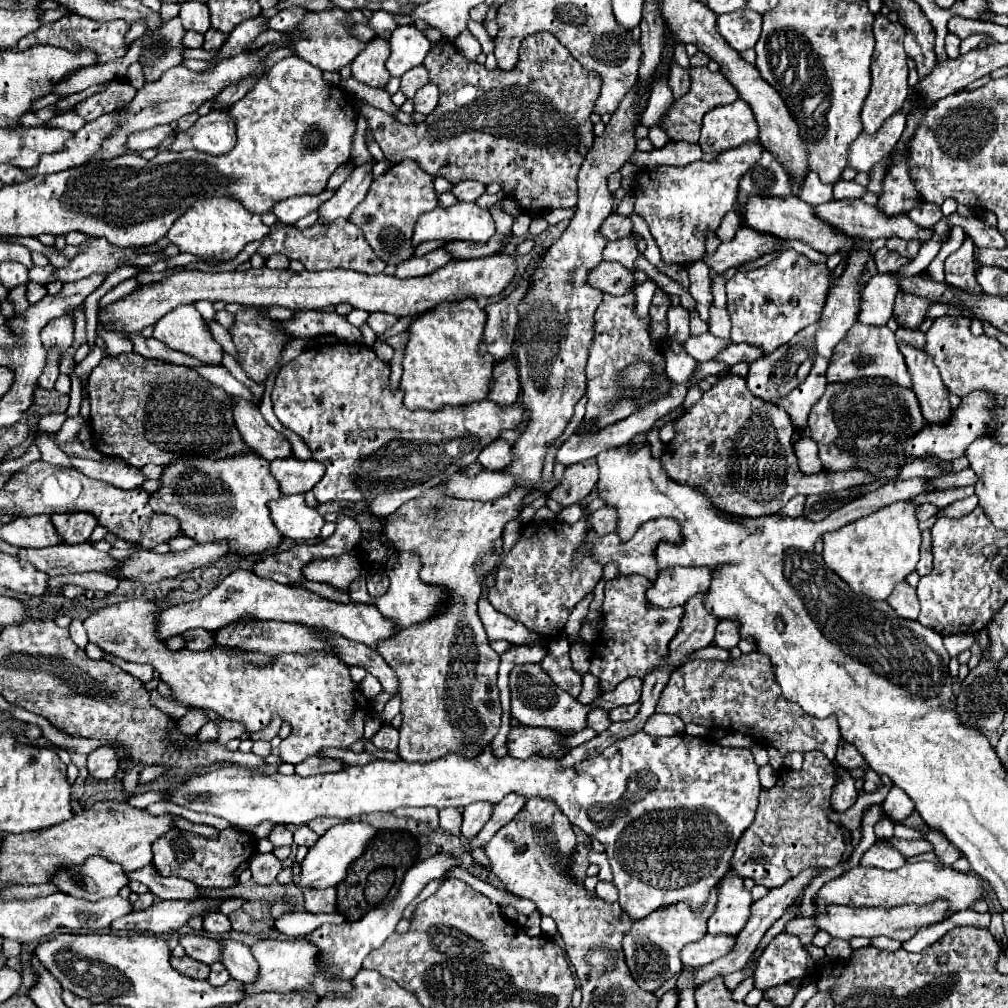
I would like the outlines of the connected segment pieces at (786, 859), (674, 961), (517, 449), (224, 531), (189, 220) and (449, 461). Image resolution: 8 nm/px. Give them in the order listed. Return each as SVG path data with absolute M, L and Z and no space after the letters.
M819 750L805 752L799 772L779 770L777 786L773 786L773 790L761 790L757 816L741 836L741 842L737 842L731 862L733 870L743 878L753 878L765 888L777 888L795 878L801 870L835 868L847 850L841 826L829 820L835 784L837 772Z
M715 890L711 892L705 908L701 914L693 914L687 904L675 904L675 906L665 906L653 914L649 914L645 920L635 920L631 930L625 934L623 940L623 952L627 966L631 970L633 980L637 986L645 992L655 992L657 988L663 986L669 978L677 976L683 968L681 964L681 950L689 942L697 942L707 934L707 920L715 910Z
M637 86L622 100L611 116L605 132L595 136L589 154L579 170L579 202L577 212L565 228L563 236L551 244L543 264L531 278L531 288L519 306L519 324L515 346L519 358L519 376L523 384L523 404L529 410L529 422L511 448L513 460L503 474L513 474L521 482L539 482L547 450L565 432L573 408L585 394L585 366L589 346L593 344L593 316L601 304L601 290L587 284L587 274L603 258L601 252L607 240L597 232L603 220L613 212L613 198L607 190L607 176L619 170L635 150L634 130L638 125L635 114Z
M189 454L165 466L159 480L161 488L149 496L151 508L177 518L181 532L195 542L229 540L231 552L237 554L259 554L281 542L267 508L267 502L277 500L281 492L269 472L269 460L259 454L235 454L223 460Z
M209 196L197 200L177 222L173 222L167 238L181 248L181 252L197 254L197 256L217 256L219 260L231 260L237 256L249 242L261 240L269 234L269 226L261 222L261 216L247 212L241 202L235 198Z
M337 342L331 348L309 348L279 370L271 390L275 416L305 440L313 460L325 464L325 476L313 488L317 502L369 502L373 514L389 516L407 500L475 462L481 448L493 442L501 430L515 428L521 422L521 406L495 412L495 404L487 400L469 402L469 406L443 406L441 410L409 410L403 404L401 390L389 390L389 372L389 366L375 356L373 348L347 342Z

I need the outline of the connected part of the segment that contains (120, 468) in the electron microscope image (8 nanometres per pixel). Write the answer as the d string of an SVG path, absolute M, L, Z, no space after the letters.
M69 456L69 460L71 460L71 466L81 470L85 476L95 478L95 480L103 480L103 482L113 484L123 490L137 488L145 482L141 470L135 466L127 466L127 464L119 464L119 462L105 464L105 462L95 462L95 460L83 460L77 456Z

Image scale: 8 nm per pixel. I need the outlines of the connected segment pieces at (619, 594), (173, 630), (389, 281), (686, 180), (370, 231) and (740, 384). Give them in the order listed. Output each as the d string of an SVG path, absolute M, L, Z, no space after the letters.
M617 576L613 580L605 582L605 602L603 602L603 622L605 628L597 634L599 644L605 648L599 648L597 654L593 654L591 674L599 678L601 690L613 690L621 680L629 676L643 678L649 670L657 668L661 664L661 658L667 654L669 638L675 636L683 606L677 608L653 608L645 600L645 590L651 586L647 578L641 576Z
M235 570L229 576L225 576L209 594L205 594L201 600L193 600L187 604L179 604L173 608L167 608L159 614L159 626L157 636L169 638L175 634L183 634L191 628L205 628L205 630L217 630L221 626L227 626L231 622L241 620L243 616L257 618L257 620L283 620L283 622L297 622L305 626L321 626L331 632L337 632L345 636L347 640L367 644L371 648L377 648L379 640L391 638L395 628L393 622L383 618L379 610L373 604L341 604L327 598L321 598L305 588L285 586L271 582L269 578L261 578L255 572L249 570Z
M493 256L479 260L451 260L443 268L433 274L399 280L387 274L357 274L353 270L323 270L323 272L293 272L293 270L271 270L249 268L247 272L229 270L229 272L201 272L201 270L179 270L165 278L163 282L145 284L135 288L123 300L107 306L99 312L99 322L109 330L119 334L141 332L145 326L155 324L161 316L181 304L193 304L197 300L223 300L237 302L243 306L271 308L283 306L289 310L321 310L327 306L335 306L339 302L349 302L353 308L361 308L367 312L387 312L393 316L407 314L423 314L435 308L443 300L461 300L475 296L495 296L503 292L515 276L515 260L511 256Z
M749 142L745 146L737 146L733 150L721 152L717 160L705 162L697 160L687 166L655 166L651 170L639 170L633 184L635 194L635 214L643 216L647 224L651 226L651 234L661 250L661 260L665 264L679 264L679 266L691 266L705 254L705 240L709 232L715 232L723 220L723 216L735 208L737 204L737 186L743 178L743 174L761 158L761 144Z
M405 160L401 162L401 166L393 166L383 176L373 180L365 200L353 210L349 220L363 230L365 240L381 260L397 266L397 262L403 262L405 258L413 256L413 226L421 214L433 208L437 208L433 178L425 174L417 166L417 162Z
M725 374L677 420L675 438L665 446L661 460L671 478L703 486L721 510L747 518L777 514L797 494L839 492L878 480L861 470L819 472L819 476L801 474L791 436L793 426L783 408L755 398L747 390L743 376Z

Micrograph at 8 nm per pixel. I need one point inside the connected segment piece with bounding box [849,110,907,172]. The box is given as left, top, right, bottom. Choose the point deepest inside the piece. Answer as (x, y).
(868, 149)

